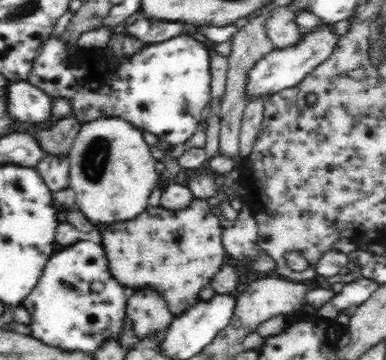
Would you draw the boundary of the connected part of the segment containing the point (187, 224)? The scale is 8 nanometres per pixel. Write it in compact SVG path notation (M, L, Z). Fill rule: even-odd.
M194 199L184 210L168 210L162 206L148 206L146 212L136 216L127 223L112 227L98 228L101 244L106 248L108 266L112 276L127 290L144 290L150 288L163 296L174 316L181 315L188 308L196 306L200 300L203 286L208 286L215 279L226 262L226 249L222 244L223 225L218 216L210 210L207 199Z

